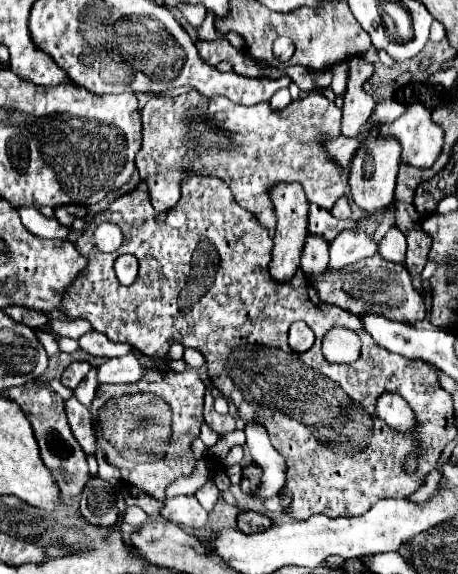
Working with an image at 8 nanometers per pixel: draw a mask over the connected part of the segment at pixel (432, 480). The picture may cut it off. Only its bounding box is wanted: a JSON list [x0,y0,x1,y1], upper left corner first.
[413,469,441,499]

